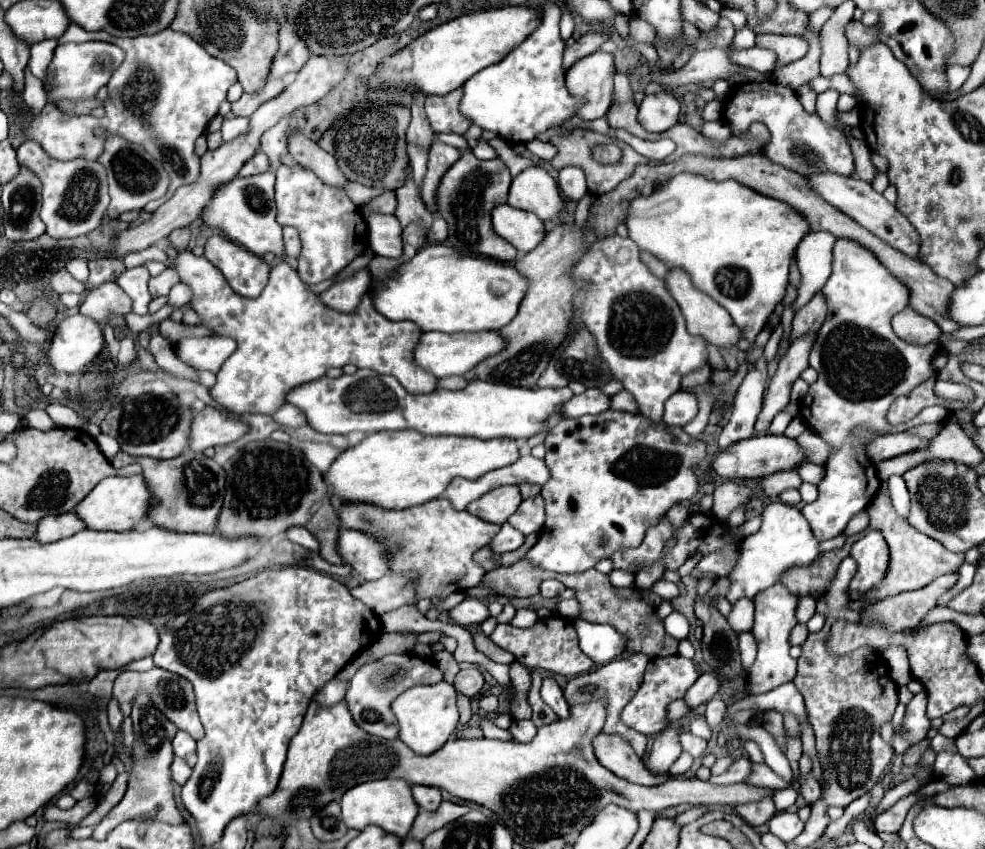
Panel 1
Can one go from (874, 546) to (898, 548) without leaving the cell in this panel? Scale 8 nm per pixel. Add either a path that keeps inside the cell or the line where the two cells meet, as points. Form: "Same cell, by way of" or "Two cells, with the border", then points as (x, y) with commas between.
Two cells, with the border (862, 598), (863, 594), (873, 589), (885, 578), (889, 565), (889, 547), (883, 538), (883, 533), (878, 530), (868, 531)

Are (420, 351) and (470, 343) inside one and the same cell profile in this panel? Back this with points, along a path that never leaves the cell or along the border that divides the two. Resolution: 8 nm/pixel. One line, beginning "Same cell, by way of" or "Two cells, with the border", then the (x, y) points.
Same cell, by way of (445, 349)

